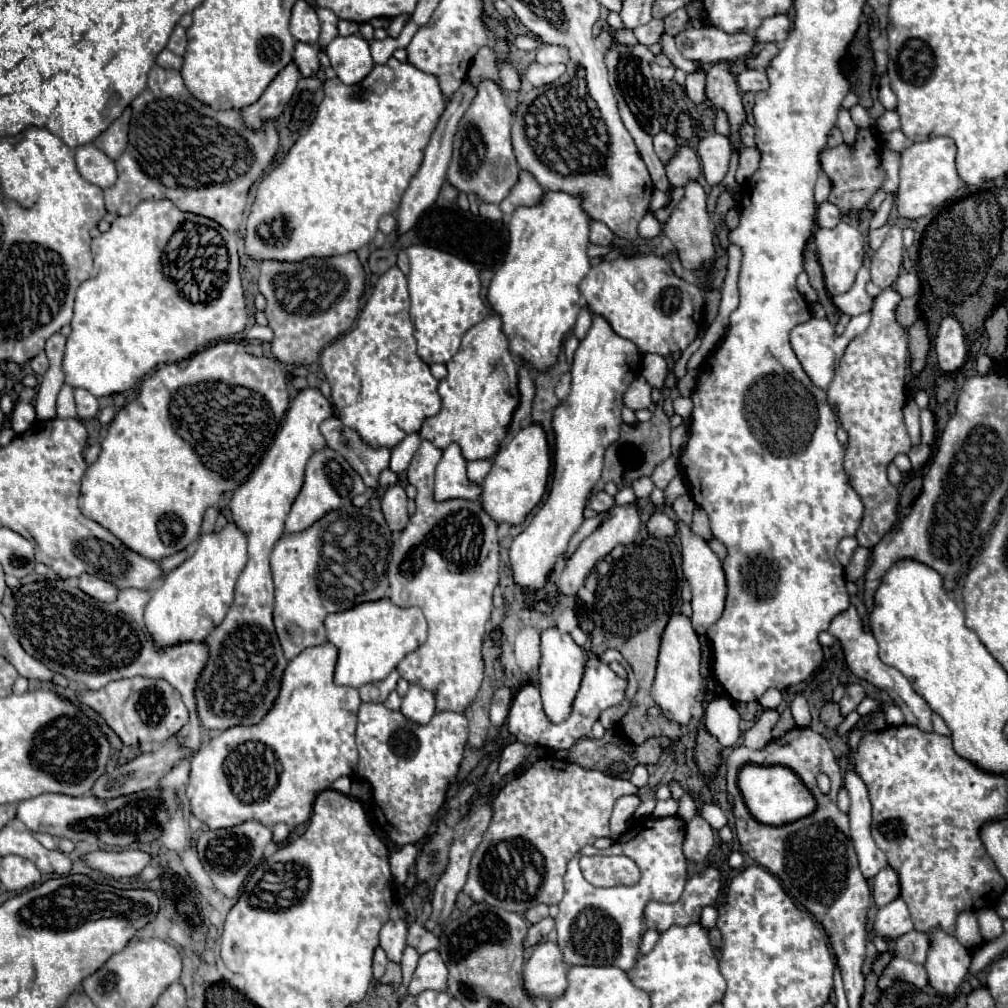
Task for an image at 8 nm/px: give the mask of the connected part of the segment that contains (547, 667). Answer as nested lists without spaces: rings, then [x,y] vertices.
[[[549,627],[541,633],[541,663],[539,663],[539,689],[543,709],[553,723],[561,723],[569,717],[573,699],[579,691],[579,683],[585,669],[585,653],[571,639],[569,633],[561,633],[557,627]]]

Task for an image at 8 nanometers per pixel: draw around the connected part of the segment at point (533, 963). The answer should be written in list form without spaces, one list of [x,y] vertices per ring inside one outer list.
[[[539,943],[523,969],[525,989],[531,997],[545,997],[555,1001],[567,989],[567,965],[557,943]]]

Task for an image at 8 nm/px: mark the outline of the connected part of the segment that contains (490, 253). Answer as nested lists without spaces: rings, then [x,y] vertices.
[[[439,199],[433,207],[429,207],[417,221],[417,225],[407,233],[409,245],[421,243],[447,253],[453,253],[461,259],[467,259],[477,269],[499,269],[505,259],[509,247],[509,231],[503,221],[489,221],[485,217],[473,215],[471,211],[459,209],[457,203],[445,203]]]

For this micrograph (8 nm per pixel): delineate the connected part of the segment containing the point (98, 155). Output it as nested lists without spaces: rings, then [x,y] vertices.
[[[93,143],[81,145],[75,149],[75,161],[77,171],[93,185],[97,187],[111,187],[117,181],[117,171],[113,159],[109,159],[101,149],[97,149]]]

